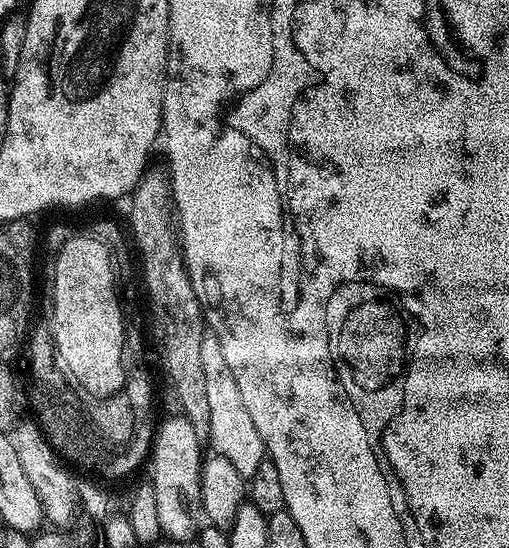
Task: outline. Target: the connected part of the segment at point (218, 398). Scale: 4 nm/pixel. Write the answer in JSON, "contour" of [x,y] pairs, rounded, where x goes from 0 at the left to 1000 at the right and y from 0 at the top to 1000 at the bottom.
{"contour":[[[405,609],[397,617],[399,682],[407,682],[407,735],[415,746],[415,785],[409,808],[418,810],[417,823],[424,830],[450,838],[483,872],[501,865],[509,843],[525,838],[521,808],[509,799],[509,785],[501,785],[501,770],[493,770],[493,755],[485,755],[485,741],[477,741],[477,724],[470,719],[470,704],[462,697],[462,682],[454,682],[454,668],[446,668],[446,651],[438,648],[438,631],[430,631],[430,617]]]}

